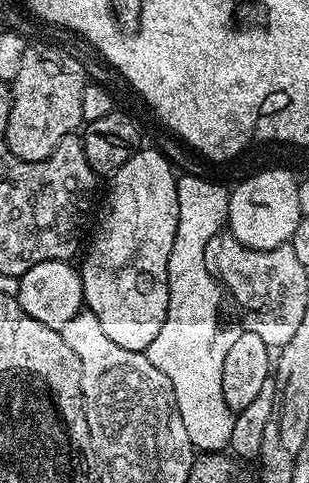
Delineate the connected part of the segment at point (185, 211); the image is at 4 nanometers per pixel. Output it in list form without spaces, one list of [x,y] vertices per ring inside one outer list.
[[[178,177],[178,226],[176,243],[172,243],[172,255],[168,255],[168,315],[160,335],[152,339],[146,350],[146,358],[160,367],[164,375],[174,385],[174,398],[178,403],[185,430],[195,450],[203,453],[217,453],[225,450],[232,439],[232,425],[235,410],[228,407],[224,399],[224,355],[228,355],[230,341],[218,341],[218,332],[222,325],[218,322],[218,312],[222,309],[224,289],[208,264],[210,240],[219,236],[218,228],[227,224],[226,212],[230,202],[230,189],[218,181],[209,181],[206,177]]]

